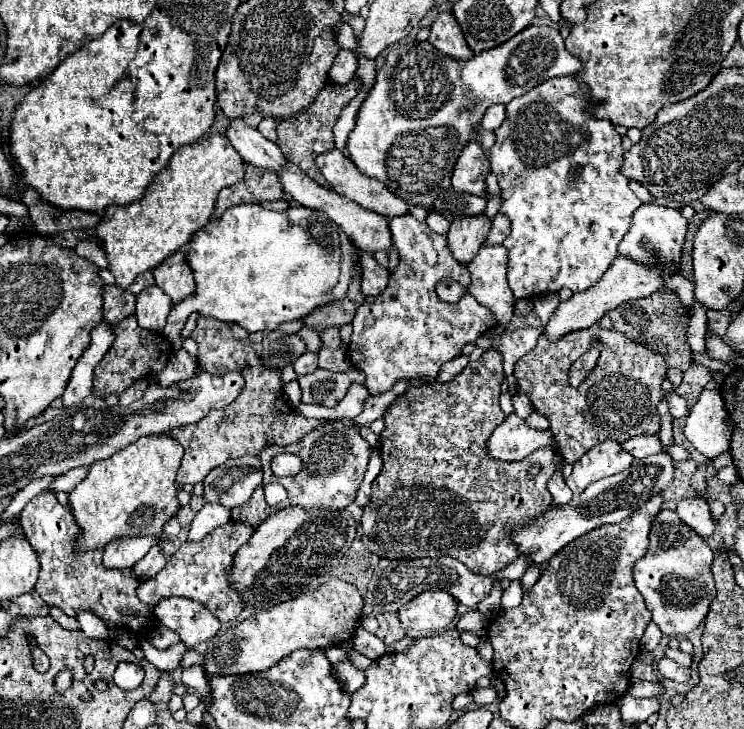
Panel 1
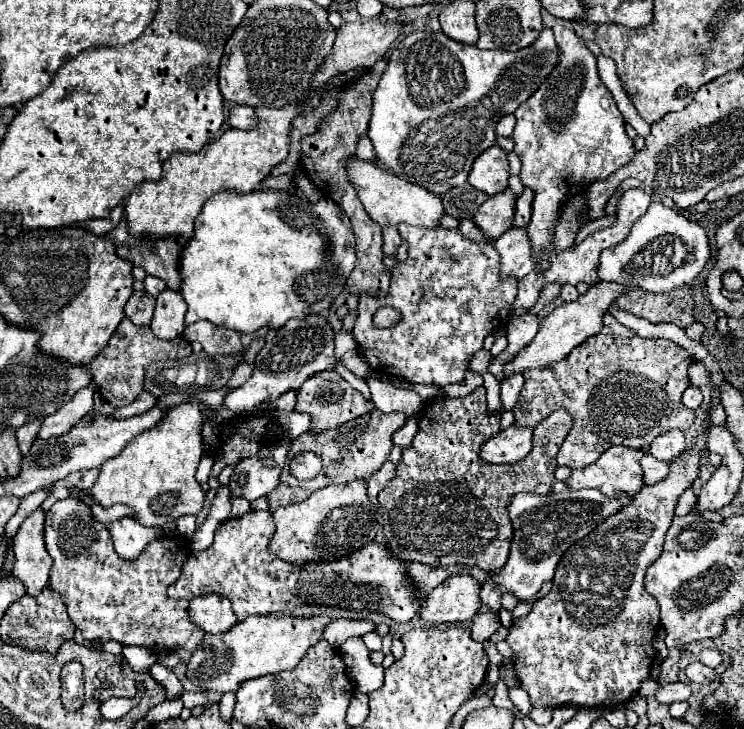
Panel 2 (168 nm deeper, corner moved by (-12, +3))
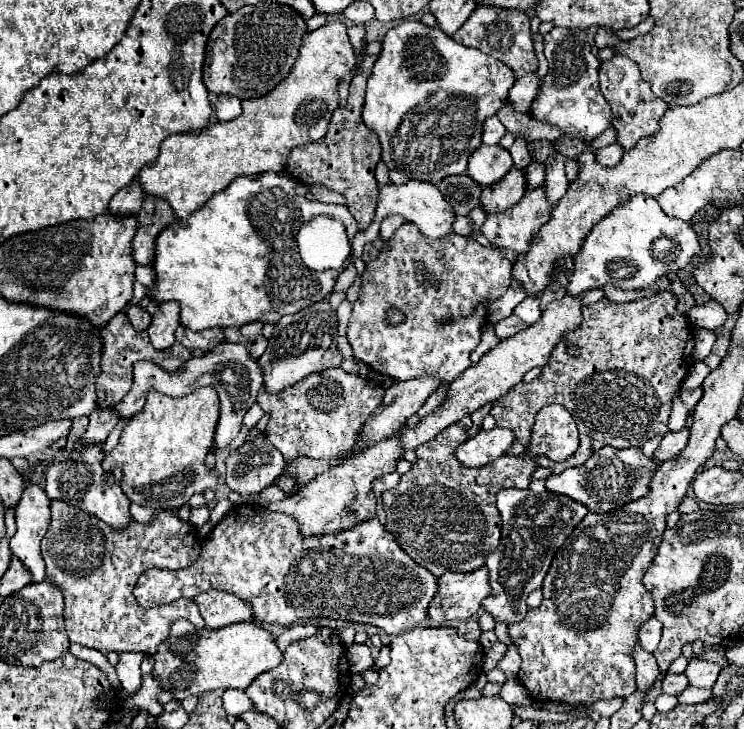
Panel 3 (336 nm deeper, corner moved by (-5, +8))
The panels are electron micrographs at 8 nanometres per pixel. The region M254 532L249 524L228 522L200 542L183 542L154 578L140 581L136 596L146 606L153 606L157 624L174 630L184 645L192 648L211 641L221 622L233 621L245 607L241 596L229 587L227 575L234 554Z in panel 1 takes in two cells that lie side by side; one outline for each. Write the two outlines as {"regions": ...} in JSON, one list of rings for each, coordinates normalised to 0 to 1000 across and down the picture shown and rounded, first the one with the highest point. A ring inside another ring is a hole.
{"regions":[[[[301,719],[280,733],[269,743],[249,742],[223,776],[200,796],[188,797],[183,818],[196,831],[208,831],[215,822],[226,818],[242,818],[262,823],[281,834],[297,853],[313,852],[325,840],[329,829],[320,813],[308,805],[305,789],[312,775],[315,760],[343,730],[335,719]]],[[[226,818],[206,833],[212,857],[234,864],[250,886],[284,879],[296,864],[297,852],[274,829],[250,819]]]]}

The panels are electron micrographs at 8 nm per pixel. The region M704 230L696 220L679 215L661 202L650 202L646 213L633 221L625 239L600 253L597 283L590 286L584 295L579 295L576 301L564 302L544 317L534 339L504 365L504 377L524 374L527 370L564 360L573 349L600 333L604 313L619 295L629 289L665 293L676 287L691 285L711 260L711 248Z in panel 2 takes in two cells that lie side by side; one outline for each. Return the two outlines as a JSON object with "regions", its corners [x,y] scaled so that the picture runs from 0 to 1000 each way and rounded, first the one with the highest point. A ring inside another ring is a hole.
{"regions":[[[[874,277],[868,292],[851,303],[840,328],[806,347],[802,387],[833,390],[839,395],[876,402],[894,402],[929,391],[956,357],[956,340],[946,316],[935,302],[913,295],[888,277]]],[[[802,387],[793,392],[785,405],[778,405],[774,413],[758,414],[753,421],[743,424],[727,440],[718,465],[677,501],[677,517],[704,513],[708,508],[735,503],[758,494],[770,479],[778,477],[778,473],[785,472],[785,468],[790,466],[792,462],[806,457],[812,429],[816,428],[820,417],[827,416],[828,409],[840,399],[845,399],[845,395],[839,395],[839,391]]]]}

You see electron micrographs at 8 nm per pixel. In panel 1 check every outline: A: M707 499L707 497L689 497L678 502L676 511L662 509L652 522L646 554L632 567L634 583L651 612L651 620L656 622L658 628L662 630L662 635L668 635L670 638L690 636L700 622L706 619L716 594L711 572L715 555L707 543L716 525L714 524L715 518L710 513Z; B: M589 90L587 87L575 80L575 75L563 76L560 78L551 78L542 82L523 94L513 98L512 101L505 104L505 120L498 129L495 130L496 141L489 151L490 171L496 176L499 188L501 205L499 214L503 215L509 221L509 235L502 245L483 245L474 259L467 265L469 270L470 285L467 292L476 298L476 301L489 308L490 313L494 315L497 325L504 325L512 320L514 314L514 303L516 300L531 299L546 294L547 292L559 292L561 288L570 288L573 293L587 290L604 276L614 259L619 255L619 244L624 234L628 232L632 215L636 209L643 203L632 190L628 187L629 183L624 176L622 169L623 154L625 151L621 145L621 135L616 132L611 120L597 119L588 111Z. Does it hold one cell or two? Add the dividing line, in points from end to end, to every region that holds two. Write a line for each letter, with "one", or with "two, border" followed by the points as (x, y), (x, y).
A: two, border (676, 511), (677, 515), (706, 541)
B: two, border (500, 245), (506, 252), (505, 277), (515, 300)

